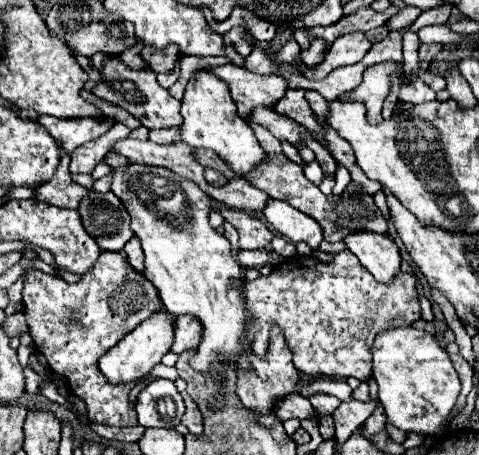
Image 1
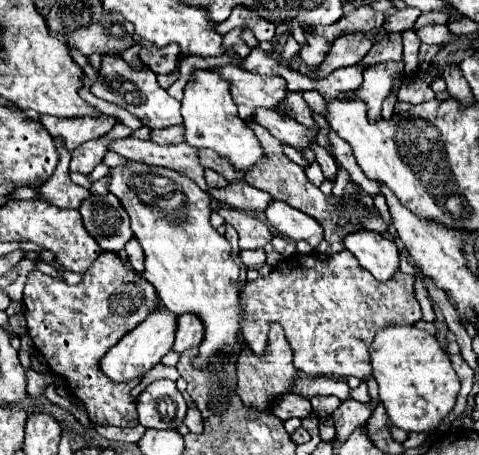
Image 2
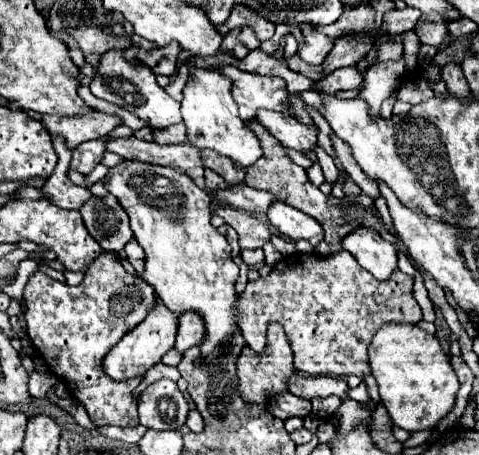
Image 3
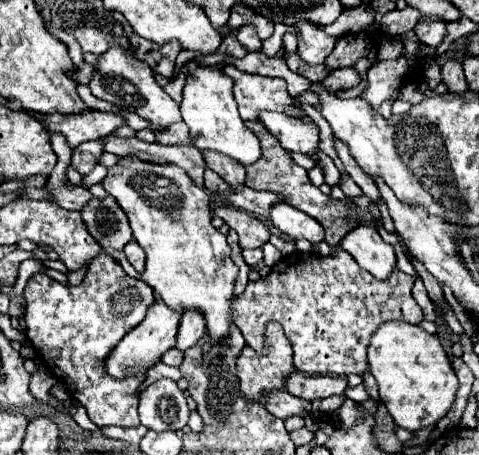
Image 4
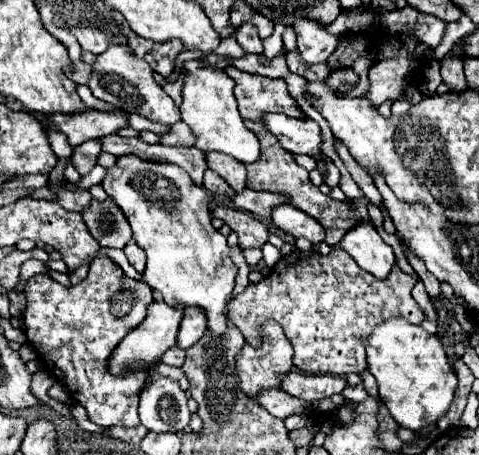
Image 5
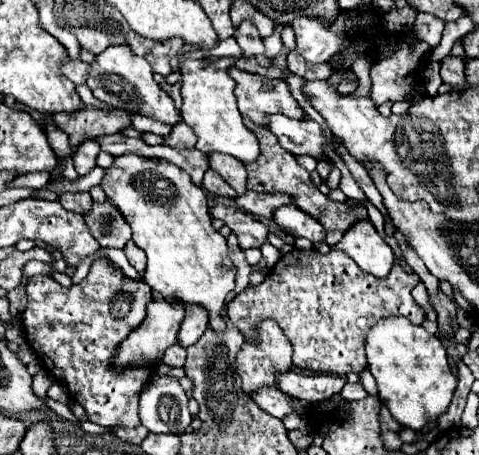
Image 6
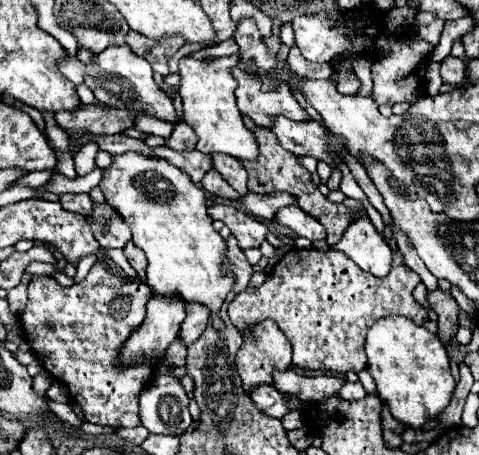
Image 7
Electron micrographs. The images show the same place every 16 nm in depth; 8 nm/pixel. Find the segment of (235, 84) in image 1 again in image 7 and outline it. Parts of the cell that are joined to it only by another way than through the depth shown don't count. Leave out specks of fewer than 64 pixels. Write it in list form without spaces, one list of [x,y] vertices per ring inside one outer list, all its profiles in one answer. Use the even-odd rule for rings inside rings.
[[[234,68],[234,78],[238,80],[236,88],[238,110],[244,116],[250,116],[258,126],[272,128],[274,116],[286,116],[298,122],[312,120],[310,114],[296,102],[288,86],[282,84],[278,90],[262,90],[262,80],[250,76],[240,68]]]

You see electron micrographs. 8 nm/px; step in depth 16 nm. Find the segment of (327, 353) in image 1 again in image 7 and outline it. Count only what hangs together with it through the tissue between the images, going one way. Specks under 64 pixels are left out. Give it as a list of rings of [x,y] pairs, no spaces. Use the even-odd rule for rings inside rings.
[[[292,248],[276,262],[260,288],[246,288],[230,302],[228,316],[232,324],[244,332],[260,320],[274,320],[290,340],[294,354],[292,362],[298,368],[334,372],[342,376],[350,370],[360,372],[366,368],[366,332],[380,316],[402,314],[420,324],[428,320],[428,310],[412,296],[420,282],[420,276],[404,264],[404,256],[400,252],[394,252],[390,274],[376,278],[362,272],[352,260],[334,248],[328,252]]]

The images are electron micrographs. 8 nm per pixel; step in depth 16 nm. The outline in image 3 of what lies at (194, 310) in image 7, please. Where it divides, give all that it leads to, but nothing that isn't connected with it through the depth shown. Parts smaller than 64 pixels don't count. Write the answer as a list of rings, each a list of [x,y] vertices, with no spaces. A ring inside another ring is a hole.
[[[184,312],[180,316],[174,348],[184,352],[184,350],[196,346],[202,340],[202,336],[204,336],[204,320],[200,320],[200,316],[196,316],[194,312]]]

